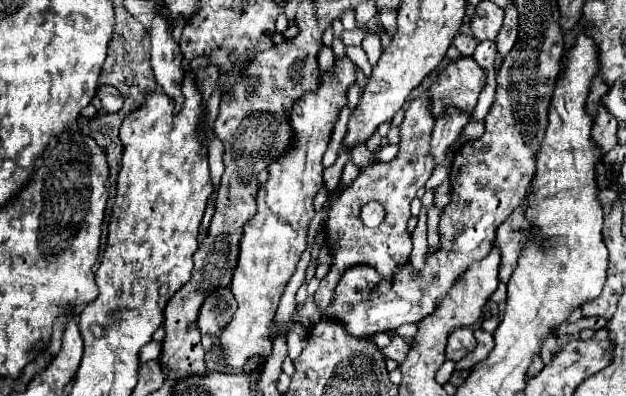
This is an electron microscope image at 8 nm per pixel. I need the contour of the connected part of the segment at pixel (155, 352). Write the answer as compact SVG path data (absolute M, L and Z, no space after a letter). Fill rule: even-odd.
M149 342L149 344L145 344L145 346L141 348L141 352L139 352L141 364L159 358L159 354L161 354L161 342Z

